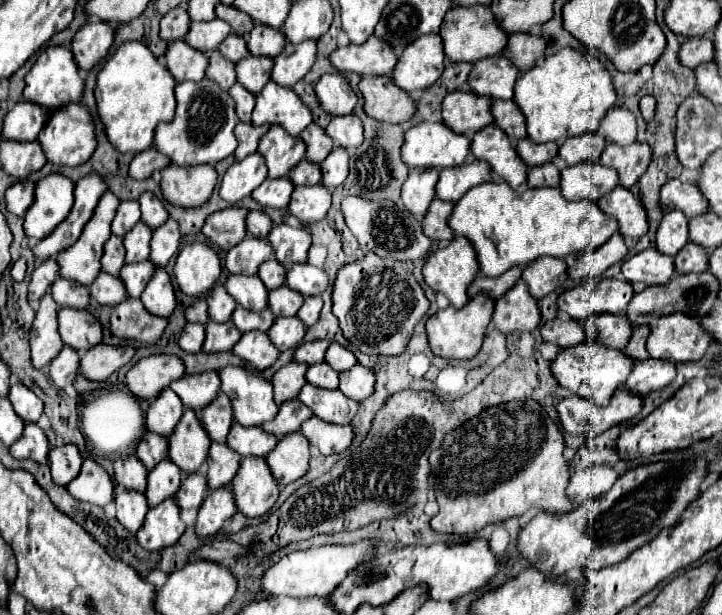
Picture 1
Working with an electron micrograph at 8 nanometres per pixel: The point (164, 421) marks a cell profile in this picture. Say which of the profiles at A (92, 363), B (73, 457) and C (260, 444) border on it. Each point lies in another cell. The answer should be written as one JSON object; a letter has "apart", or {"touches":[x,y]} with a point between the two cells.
{"A":"apart","B":"apart","C":"apart"}

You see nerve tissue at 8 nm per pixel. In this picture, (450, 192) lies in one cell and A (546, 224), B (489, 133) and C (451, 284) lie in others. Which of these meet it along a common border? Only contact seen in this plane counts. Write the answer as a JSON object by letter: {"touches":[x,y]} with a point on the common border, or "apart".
{"A":{"touches":[469,189]},"B":{"touches":[482,160]},"C":"apart"}

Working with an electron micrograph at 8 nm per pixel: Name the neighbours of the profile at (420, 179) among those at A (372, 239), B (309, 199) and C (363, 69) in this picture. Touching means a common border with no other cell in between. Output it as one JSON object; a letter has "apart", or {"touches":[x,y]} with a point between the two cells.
{"A":{"touches":[409,212]},"B":"apart","C":"apart"}

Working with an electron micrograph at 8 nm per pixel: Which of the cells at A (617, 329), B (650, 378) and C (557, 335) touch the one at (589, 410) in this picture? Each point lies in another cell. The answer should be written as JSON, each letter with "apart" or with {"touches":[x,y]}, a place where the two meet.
{"A":"apart","B":{"touches":[630,394]},"C":"apart"}

